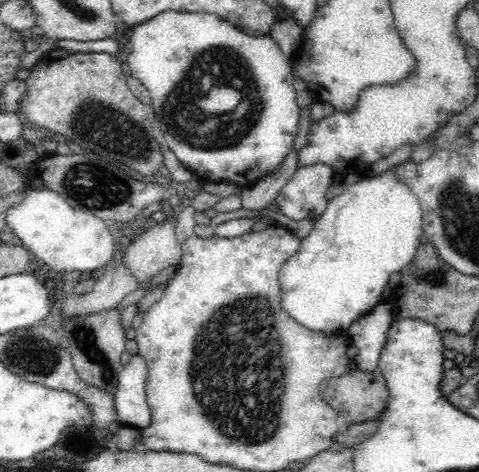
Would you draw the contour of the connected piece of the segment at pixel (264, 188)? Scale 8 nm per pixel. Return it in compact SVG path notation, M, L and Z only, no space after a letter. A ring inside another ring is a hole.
M292 149L274 174L268 175L250 188L241 189L242 206L254 210L254 208L264 208L268 202L273 202L274 197L288 182L288 178L296 172L296 160L297 152Z

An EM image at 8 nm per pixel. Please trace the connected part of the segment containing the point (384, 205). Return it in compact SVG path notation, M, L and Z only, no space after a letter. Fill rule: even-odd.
M388 169L380 175L358 176L350 181L342 193L327 202L325 212L316 220L314 229L301 240L300 248L293 254L280 269L279 283L281 288L281 305L297 323L313 331L342 331L346 333L349 326L361 316L368 314L378 303L383 300L386 286L390 276L394 272L401 272L414 257L420 244L420 236L423 234L423 213L420 201L417 196L404 183L401 183L393 169Z

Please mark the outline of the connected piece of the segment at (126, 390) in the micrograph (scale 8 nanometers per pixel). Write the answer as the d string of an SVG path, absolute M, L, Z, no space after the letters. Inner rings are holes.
M132 355L130 363L120 371L114 396L119 422L127 428L146 429L150 424L150 407L145 391L148 366L142 356Z

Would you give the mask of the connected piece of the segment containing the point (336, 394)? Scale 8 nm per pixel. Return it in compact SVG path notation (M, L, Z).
M352 368L339 377L328 377L320 383L320 396L328 402L348 424L363 423L376 418L382 408L386 408L389 390L383 372L378 368L374 372L362 372Z

